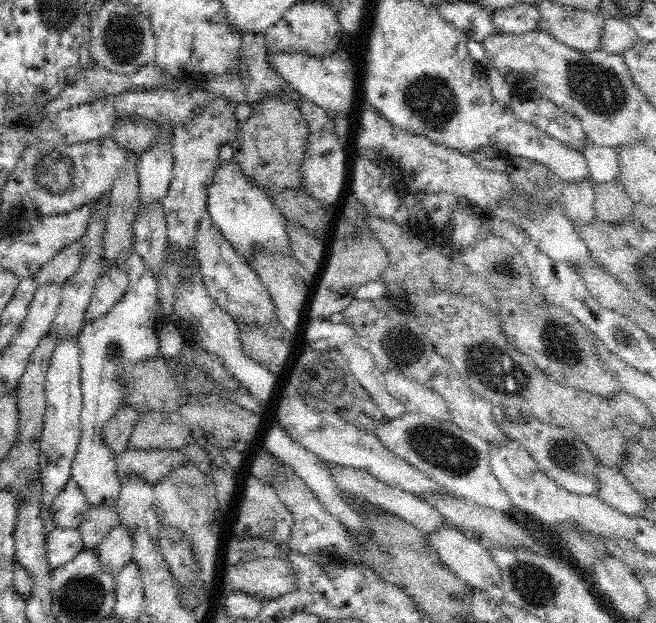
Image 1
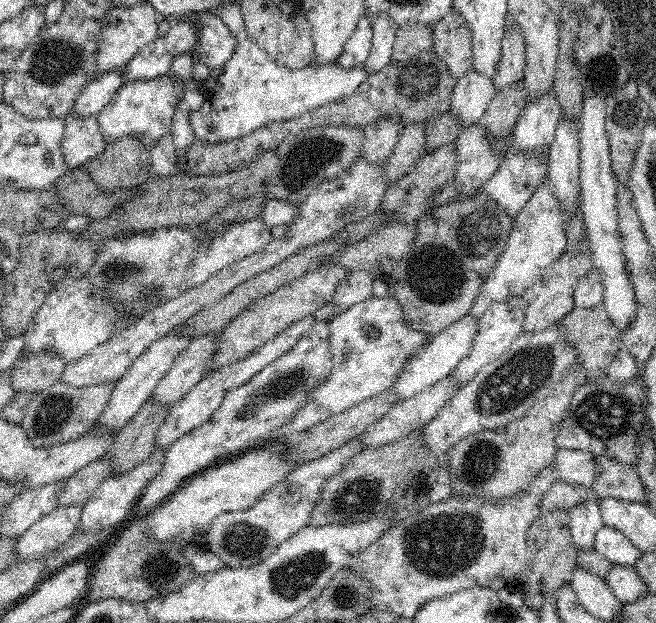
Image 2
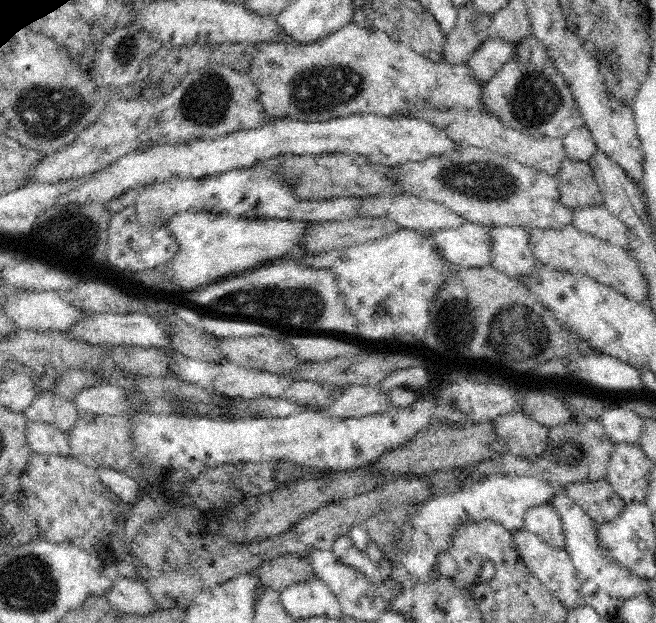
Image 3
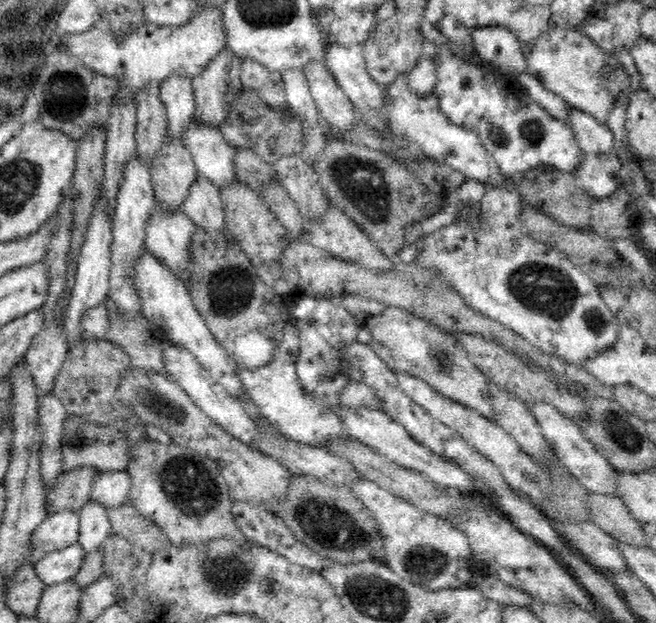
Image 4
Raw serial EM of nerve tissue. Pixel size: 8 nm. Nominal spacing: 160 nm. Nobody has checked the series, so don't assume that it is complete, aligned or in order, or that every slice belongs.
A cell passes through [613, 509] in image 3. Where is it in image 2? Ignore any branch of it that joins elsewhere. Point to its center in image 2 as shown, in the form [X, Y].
[411, 41]

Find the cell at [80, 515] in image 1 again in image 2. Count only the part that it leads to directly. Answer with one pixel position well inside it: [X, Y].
[635, 521]

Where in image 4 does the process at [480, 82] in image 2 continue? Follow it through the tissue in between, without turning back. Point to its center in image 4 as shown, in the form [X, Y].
[214, 158]

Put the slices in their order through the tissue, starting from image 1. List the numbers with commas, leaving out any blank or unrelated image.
1, 4, 2, 3

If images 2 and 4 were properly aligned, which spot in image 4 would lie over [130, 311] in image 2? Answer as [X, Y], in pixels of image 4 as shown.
[542, 327]

